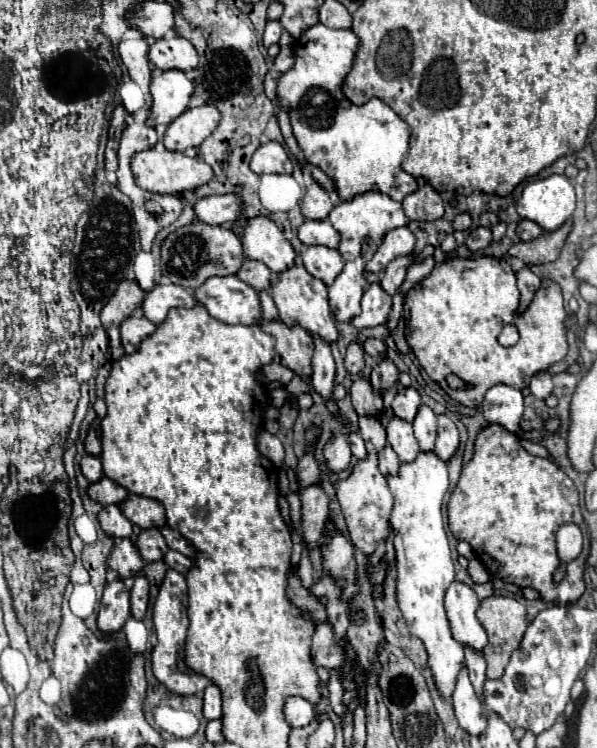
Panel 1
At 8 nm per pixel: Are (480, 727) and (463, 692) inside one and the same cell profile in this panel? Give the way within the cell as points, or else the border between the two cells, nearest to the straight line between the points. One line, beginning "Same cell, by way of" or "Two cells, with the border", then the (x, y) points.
Same cell, by way of (470, 710)

